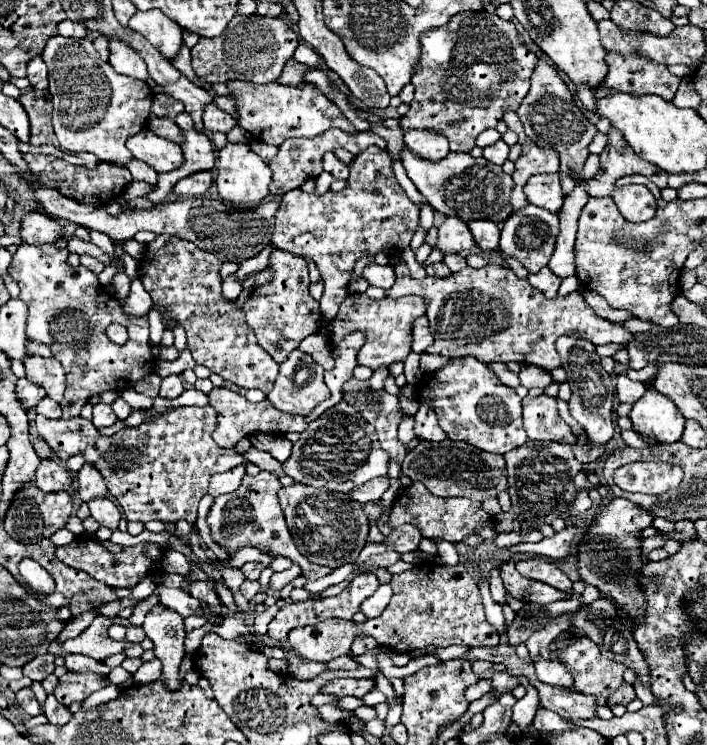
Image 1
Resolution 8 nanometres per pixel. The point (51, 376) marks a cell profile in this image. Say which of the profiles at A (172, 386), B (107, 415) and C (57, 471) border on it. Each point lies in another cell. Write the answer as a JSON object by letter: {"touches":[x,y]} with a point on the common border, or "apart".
{"A":"apart","B":"apart","C":"apart"}

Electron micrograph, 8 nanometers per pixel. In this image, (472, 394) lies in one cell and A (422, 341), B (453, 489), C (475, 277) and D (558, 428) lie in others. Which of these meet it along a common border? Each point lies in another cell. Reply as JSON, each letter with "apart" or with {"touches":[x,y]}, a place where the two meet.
{"A":"apart","B":{"touches":[475,446]},"C":{"touches":[469,355]},"D":{"touches":[522,419]}}

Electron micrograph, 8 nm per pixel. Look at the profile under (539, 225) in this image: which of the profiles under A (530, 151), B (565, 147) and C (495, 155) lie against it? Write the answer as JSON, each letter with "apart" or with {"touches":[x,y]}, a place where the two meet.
{"A":{"touches":[520,209]},"B":"apart","C":"apart"}

